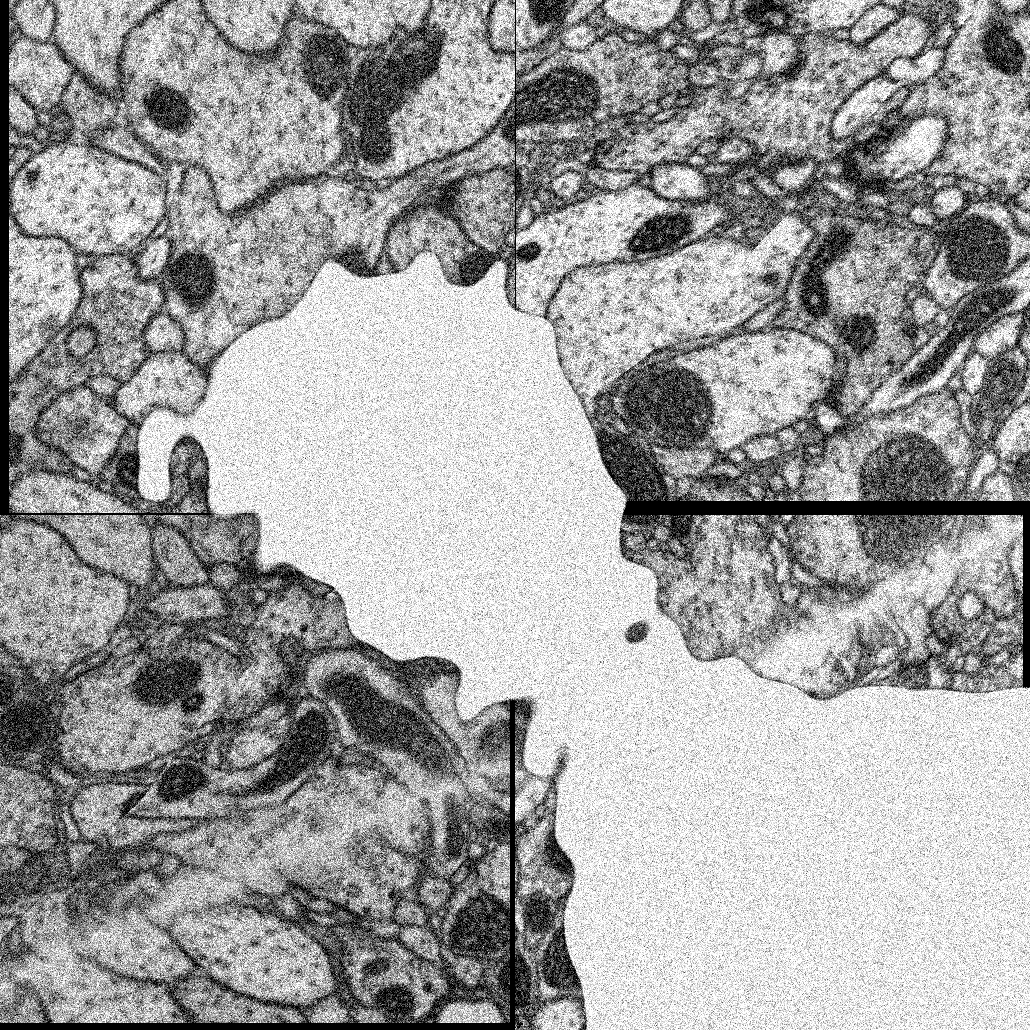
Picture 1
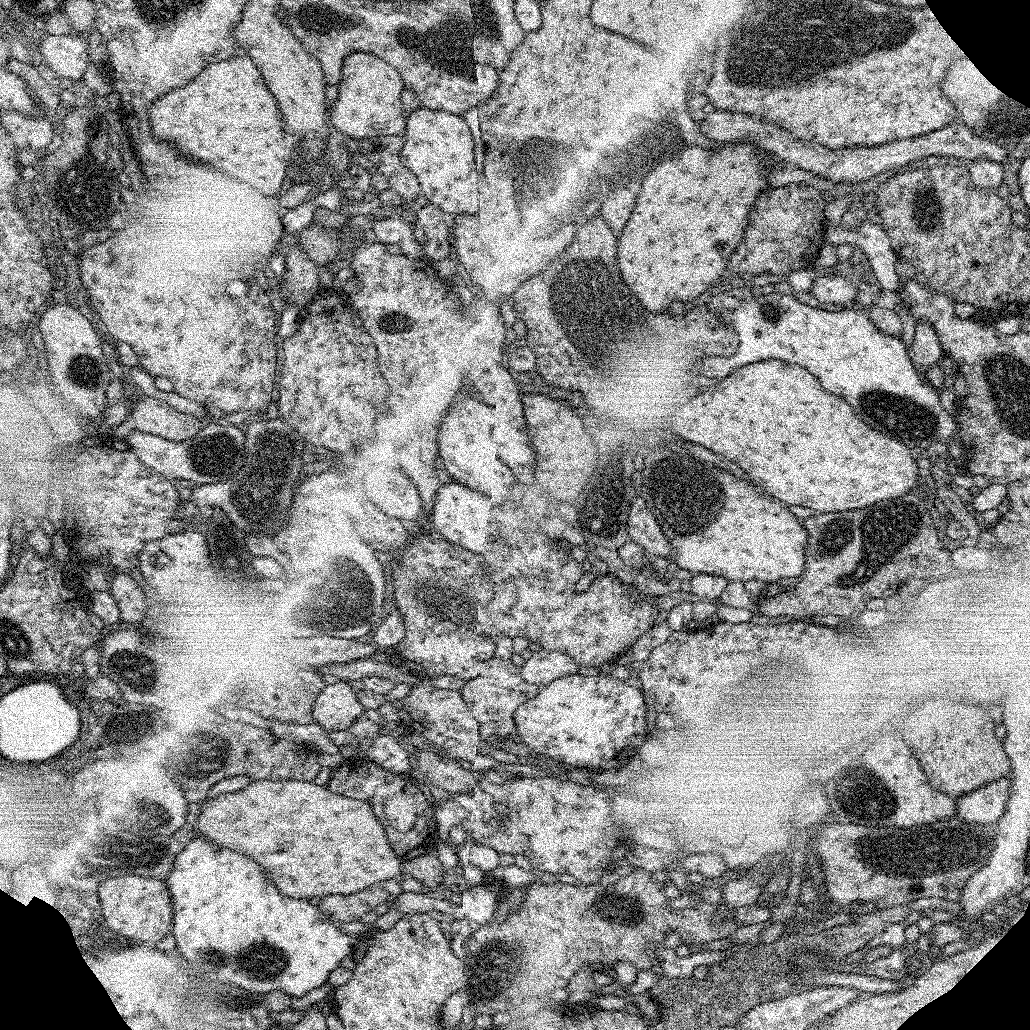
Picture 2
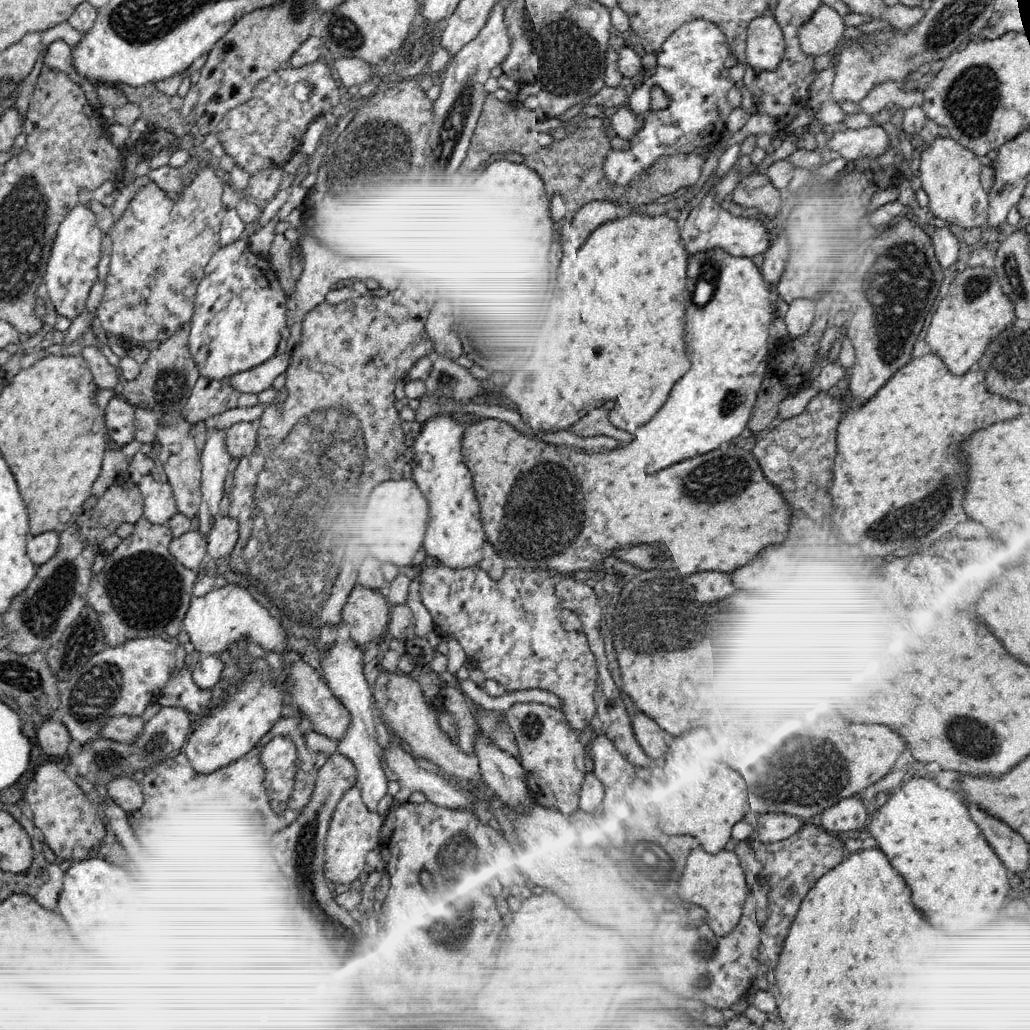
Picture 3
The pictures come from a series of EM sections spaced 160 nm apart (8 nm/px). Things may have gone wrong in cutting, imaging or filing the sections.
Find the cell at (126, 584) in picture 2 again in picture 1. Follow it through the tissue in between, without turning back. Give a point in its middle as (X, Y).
(432, 894)

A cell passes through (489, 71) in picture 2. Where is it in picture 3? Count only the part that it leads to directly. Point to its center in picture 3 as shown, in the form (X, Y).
(775, 825)

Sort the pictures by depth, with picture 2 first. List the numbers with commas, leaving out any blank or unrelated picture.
2, 1, 3

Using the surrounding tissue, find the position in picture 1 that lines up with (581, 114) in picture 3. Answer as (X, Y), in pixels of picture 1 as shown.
(910, 260)

